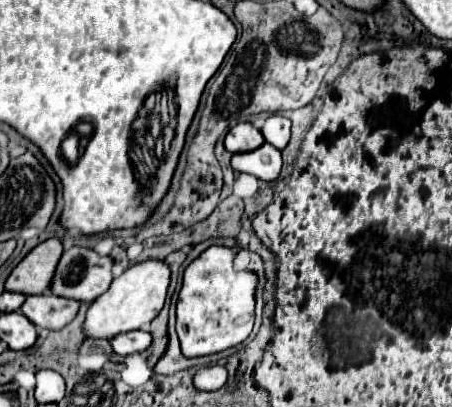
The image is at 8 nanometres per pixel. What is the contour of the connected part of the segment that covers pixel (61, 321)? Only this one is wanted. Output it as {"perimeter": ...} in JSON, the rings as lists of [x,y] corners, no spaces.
{"perimeter":[[[47,294],[47,296],[27,296],[21,310],[35,326],[47,330],[61,330],[77,316],[79,306],[81,302],[77,300]]]}

